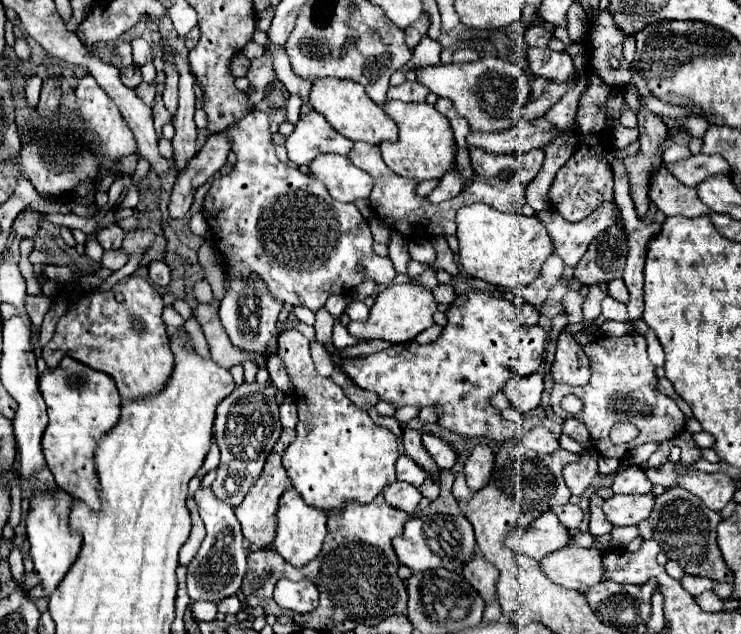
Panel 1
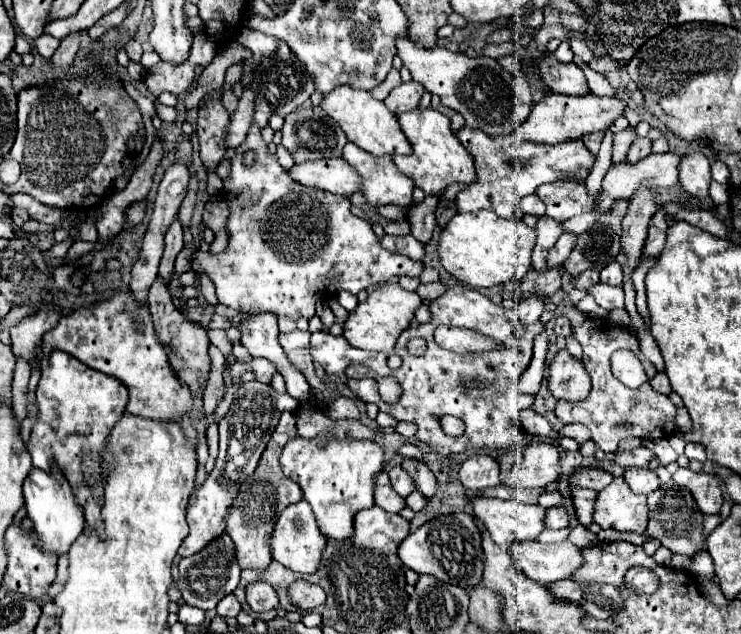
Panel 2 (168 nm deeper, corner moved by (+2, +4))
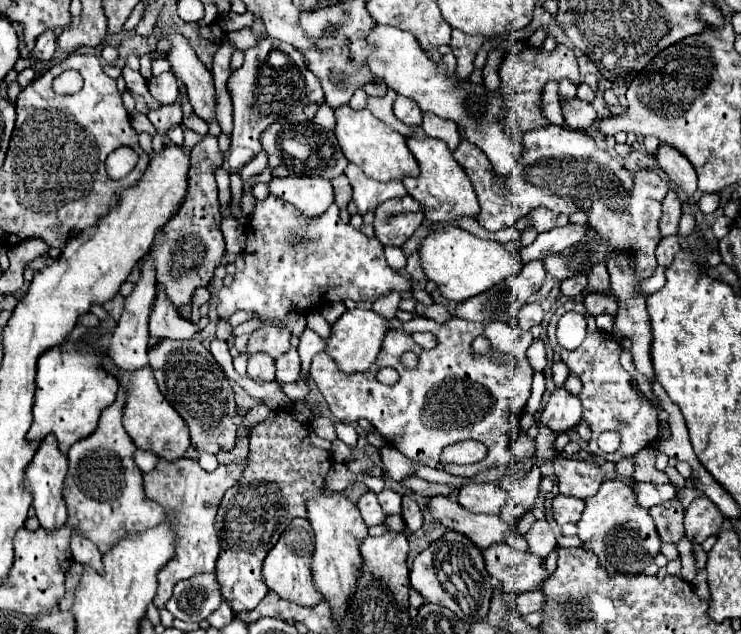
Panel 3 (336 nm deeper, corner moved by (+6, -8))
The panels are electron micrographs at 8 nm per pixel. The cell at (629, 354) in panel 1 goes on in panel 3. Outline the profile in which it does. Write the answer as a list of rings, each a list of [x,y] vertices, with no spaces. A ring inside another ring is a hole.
[[[566,302],[560,308],[556,308],[556,312],[550,318],[548,324],[548,342],[552,346],[554,352],[558,352],[562,356],[562,362],[570,368],[572,374],[576,374],[582,380],[582,392],[580,392],[580,400],[582,400],[582,420],[590,424],[592,430],[592,440],[590,440],[590,452],[596,456],[602,456],[606,460],[618,462],[624,456],[632,456],[642,448],[654,446],[654,442],[658,440],[658,410],[652,406],[652,402],[648,402],[644,398],[644,394],[640,390],[636,390],[636,386],[632,384],[632,376],[620,366],[620,354],[622,354],[622,346],[616,338],[606,336],[606,332],[598,330],[594,324],[594,316],[588,314],[586,306],[582,302]],[[566,312],[578,312],[586,318],[588,322],[588,332],[586,332],[586,340],[576,348],[576,350],[566,350],[558,344],[556,340],[556,324],[560,320],[562,314]],[[604,430],[616,430],[622,436],[622,446],[620,450],[616,450],[614,454],[604,454],[598,446],[596,440],[600,436],[600,432]]]

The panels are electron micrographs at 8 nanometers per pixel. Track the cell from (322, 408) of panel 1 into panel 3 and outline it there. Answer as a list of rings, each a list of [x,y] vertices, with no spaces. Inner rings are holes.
[[[320,492],[312,496],[310,502],[306,502],[306,510],[316,540],[316,550],[312,556],[314,584],[322,592],[322,596],[330,600],[334,608],[334,618],[342,618],[346,612],[346,600],[350,598],[350,592],[354,592],[358,566],[362,564],[358,546],[368,536],[368,526],[364,524],[356,502],[352,502],[344,492],[332,492],[332,494]]]

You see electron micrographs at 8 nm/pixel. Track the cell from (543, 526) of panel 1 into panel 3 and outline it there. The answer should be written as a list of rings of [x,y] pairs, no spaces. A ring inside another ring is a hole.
[[[434,496],[430,510],[440,524],[462,532],[482,550],[504,542],[508,532],[516,532],[516,528],[508,526],[500,514],[474,514],[448,496]]]

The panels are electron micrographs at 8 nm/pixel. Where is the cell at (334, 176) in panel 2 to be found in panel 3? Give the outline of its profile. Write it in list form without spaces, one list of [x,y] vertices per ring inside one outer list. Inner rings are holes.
[[[322,176],[272,178],[270,192],[294,204],[306,216],[318,216],[334,202],[332,182]]]

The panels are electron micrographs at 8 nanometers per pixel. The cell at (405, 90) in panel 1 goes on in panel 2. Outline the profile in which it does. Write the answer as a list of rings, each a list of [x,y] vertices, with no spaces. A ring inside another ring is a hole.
[[[414,80],[402,82],[400,86],[396,86],[396,88],[388,94],[388,98],[384,100],[384,104],[386,104],[388,110],[394,112],[394,114],[410,112],[410,110],[418,108],[422,94],[424,94],[424,88],[422,88],[418,82],[414,82]]]

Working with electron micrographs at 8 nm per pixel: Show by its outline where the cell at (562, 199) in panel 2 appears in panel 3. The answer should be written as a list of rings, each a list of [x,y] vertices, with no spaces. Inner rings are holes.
[[[536,208],[534,212],[530,212],[530,220],[532,220],[532,224],[538,232],[548,232],[556,226],[566,226],[568,224],[566,214],[554,214],[546,208]]]

